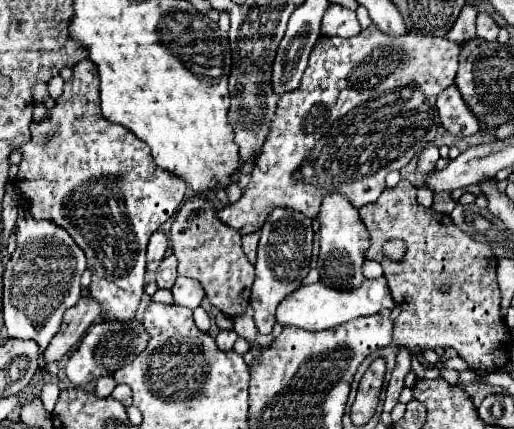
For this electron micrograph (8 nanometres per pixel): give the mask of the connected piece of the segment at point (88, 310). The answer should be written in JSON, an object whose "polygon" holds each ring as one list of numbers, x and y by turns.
{"polygon":[[82,296,76,308,68,308,68,312,64,312,60,332,56,332,56,336,52,338,52,344,48,344,44,352,46,362,62,360,66,352,70,352,70,348,90,328,90,324,94,324,96,318,100,318,100,314,102,314,102,308,92,296]]}

